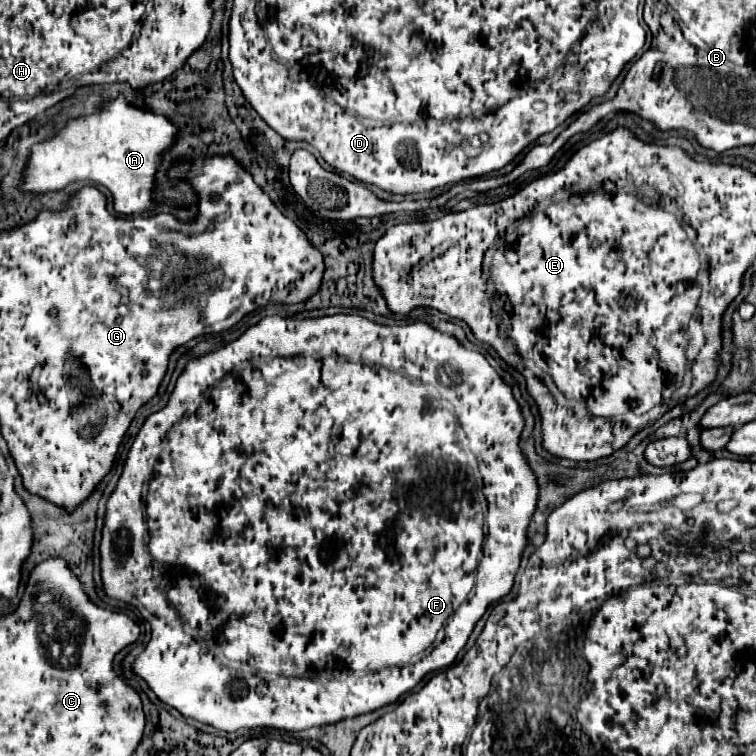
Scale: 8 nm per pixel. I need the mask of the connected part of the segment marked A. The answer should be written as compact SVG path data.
M117 97L113 103L105 103L99 115L73 119L57 137L33 147L21 189L45 193L63 189L71 181L95 181L111 191L115 211L139 215L155 207L149 199L155 165L159 155L173 145L175 131L177 129L165 117L155 115L147 107L129 107L123 97Z

